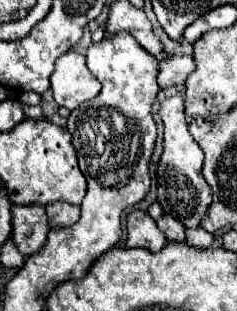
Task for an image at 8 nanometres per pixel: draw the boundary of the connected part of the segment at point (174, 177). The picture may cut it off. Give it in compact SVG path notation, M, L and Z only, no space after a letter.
M181 95L165 99L161 103L159 115L165 125L165 141L163 141L163 155L161 155L161 161L157 167L157 177L159 177L159 199L157 201L163 207L165 215L173 215L187 229L197 229L197 227L201 227L201 219L205 217L205 211L211 205L211 191L201 175L203 151L193 141L193 137L187 129Z

